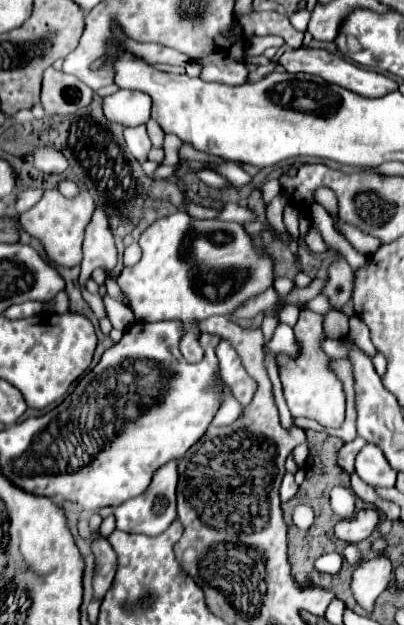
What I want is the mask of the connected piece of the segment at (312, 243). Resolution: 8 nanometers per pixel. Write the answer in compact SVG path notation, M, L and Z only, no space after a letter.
M310 228L310 230L308 230L308 234L304 236L304 242L306 242L306 246L308 246L314 254L324 254L324 252L328 252L328 246L322 242L322 236L320 236L320 232L318 232L316 228Z

